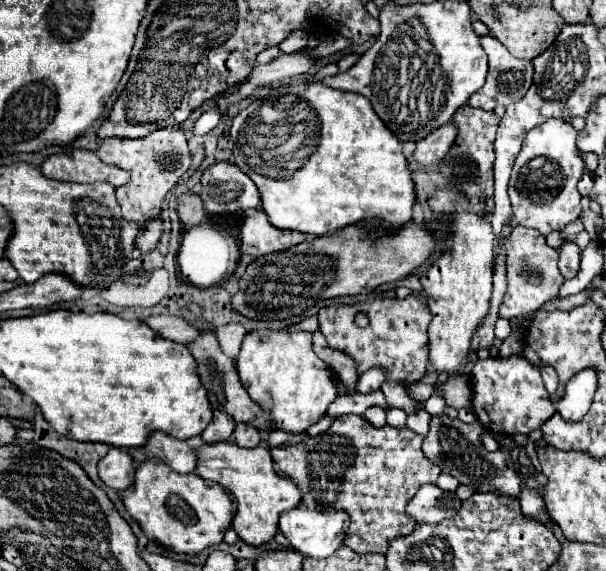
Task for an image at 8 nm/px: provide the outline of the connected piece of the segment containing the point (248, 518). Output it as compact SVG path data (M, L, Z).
M212 442L196 448L196 474L218 482L226 488L238 502L238 510L232 522L236 534L250 544L264 544L274 538L278 532L278 516L284 510L298 506L300 490L290 478L284 478L276 472L274 460L266 446L242 448L234 442Z

